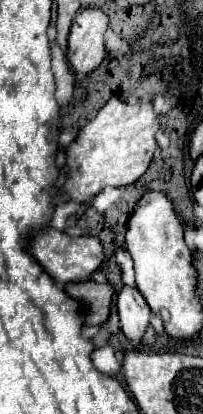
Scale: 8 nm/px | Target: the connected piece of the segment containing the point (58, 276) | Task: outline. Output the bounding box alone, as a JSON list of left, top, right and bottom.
[30,228,104,284]

